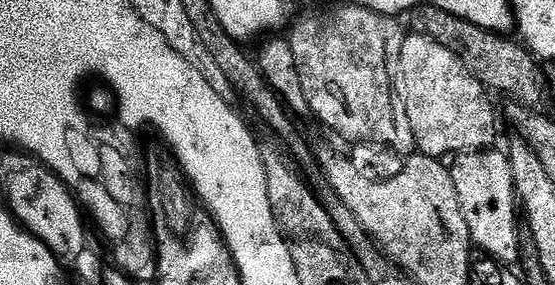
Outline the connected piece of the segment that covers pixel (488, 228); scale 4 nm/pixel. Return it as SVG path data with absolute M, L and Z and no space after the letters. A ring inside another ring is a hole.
M447 168L444 172L444 182L448 184L449 194L458 194L462 190L462 198L466 198L463 206L462 218L470 233L470 241L475 247L481 249L483 255L494 250L489 257L495 259L502 254L499 263L510 264L515 257L519 257L520 248L520 222L517 217L510 215L510 185L512 174L451 174ZM470 214L498 214L498 218L470 218Z

